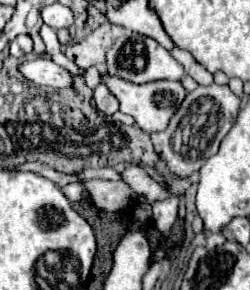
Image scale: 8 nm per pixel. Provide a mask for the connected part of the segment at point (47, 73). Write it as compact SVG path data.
M34 59L34 61L24 61L18 71L22 73L22 77L26 77L28 81L36 83L36 85L44 85L44 87L54 87L54 89L62 89L62 87L70 87L72 85L72 75L56 65L52 59Z

